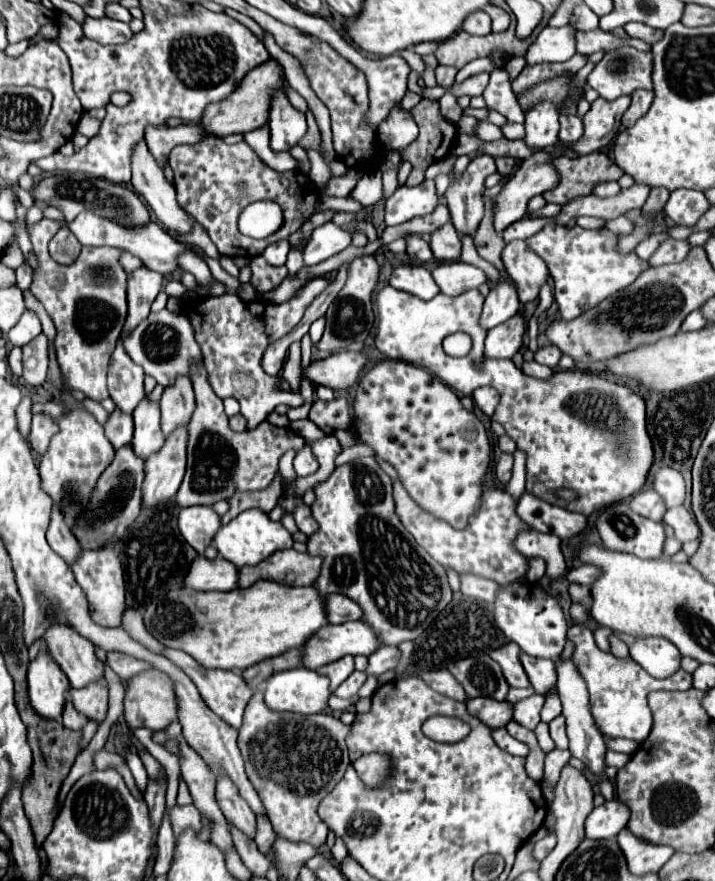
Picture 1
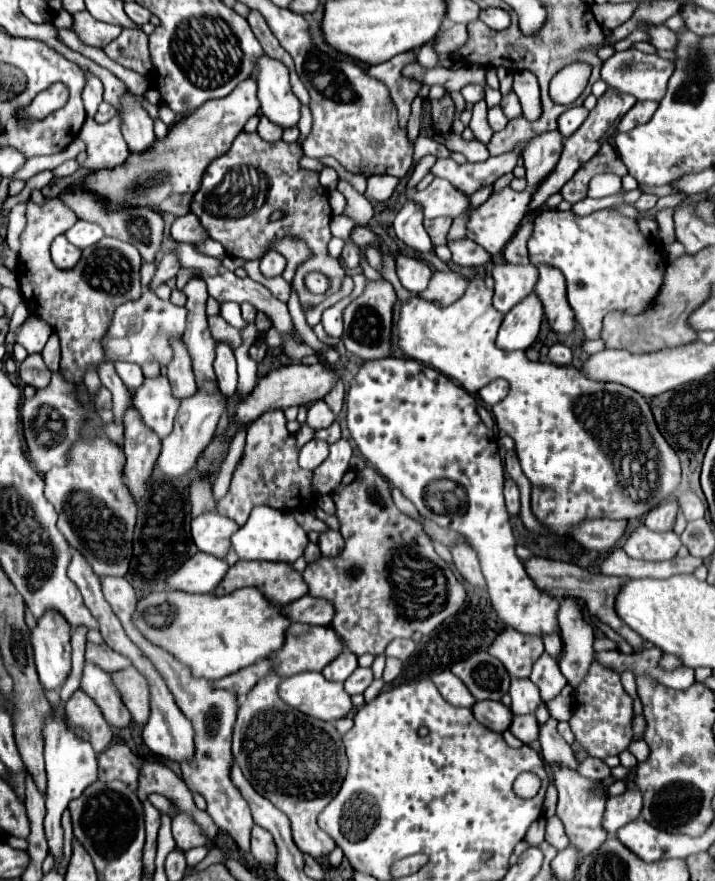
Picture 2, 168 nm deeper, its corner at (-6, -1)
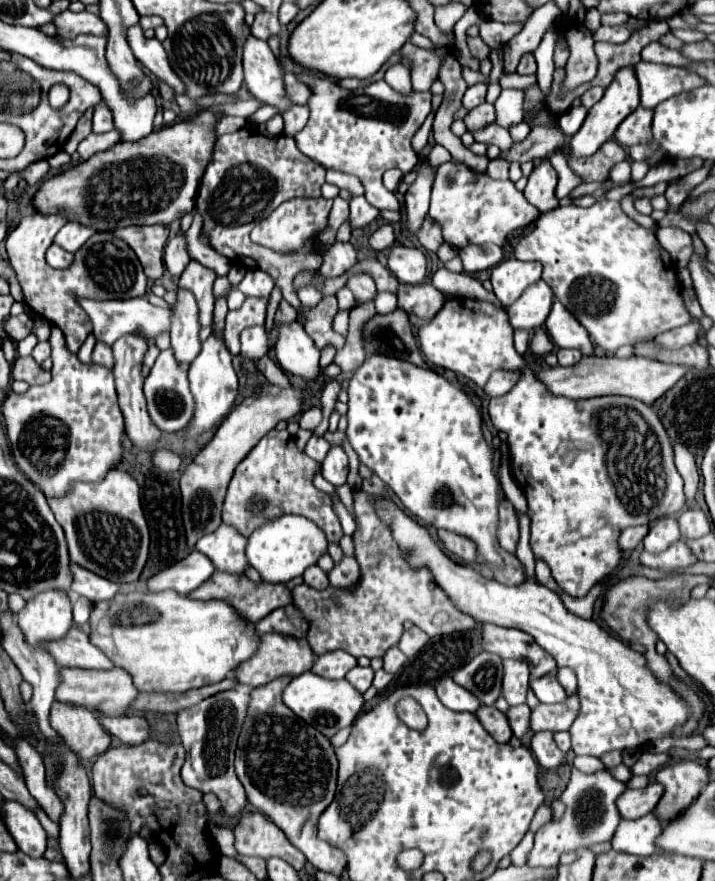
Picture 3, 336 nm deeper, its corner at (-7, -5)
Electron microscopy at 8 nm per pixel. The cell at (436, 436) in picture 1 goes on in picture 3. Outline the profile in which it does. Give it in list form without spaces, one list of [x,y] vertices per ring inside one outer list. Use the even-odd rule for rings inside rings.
[[[372,354],[364,360],[364,364],[350,378],[348,394],[346,436],[360,462],[388,484],[388,488],[418,522],[472,538],[478,546],[480,560],[488,566],[500,566],[502,558],[494,544],[502,490],[496,476],[496,466],[492,462],[492,452],[482,436],[482,418],[472,400],[444,376],[384,354]],[[442,490],[450,492],[452,506],[436,506],[436,494]]]

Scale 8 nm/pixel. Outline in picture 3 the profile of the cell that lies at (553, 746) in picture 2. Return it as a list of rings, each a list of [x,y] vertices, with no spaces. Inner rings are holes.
[[[578,692],[562,704],[538,704],[530,714],[530,730],[568,730],[580,710]]]

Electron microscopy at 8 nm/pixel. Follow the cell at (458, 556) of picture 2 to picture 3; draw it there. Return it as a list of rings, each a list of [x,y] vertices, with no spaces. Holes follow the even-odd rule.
[[[438,530],[438,538],[442,540],[442,544],[446,546],[446,550],[454,552],[456,556],[464,558],[466,562],[472,562],[476,560],[476,544],[466,538],[466,536],[460,536],[456,532],[448,532],[448,530]]]

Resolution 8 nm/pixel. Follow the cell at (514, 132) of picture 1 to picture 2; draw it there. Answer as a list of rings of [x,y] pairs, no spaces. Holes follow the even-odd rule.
[[[497,106],[497,108],[489,108],[489,126],[497,132],[497,130],[503,130],[503,126],[507,126],[509,118],[503,114],[503,110]]]

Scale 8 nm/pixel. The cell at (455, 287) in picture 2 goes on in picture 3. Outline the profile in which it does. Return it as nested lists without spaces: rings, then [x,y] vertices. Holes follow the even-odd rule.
[[[400,284],[398,288],[398,308],[406,314],[414,314],[418,318],[434,318],[436,312],[444,306],[444,296],[434,284]]]

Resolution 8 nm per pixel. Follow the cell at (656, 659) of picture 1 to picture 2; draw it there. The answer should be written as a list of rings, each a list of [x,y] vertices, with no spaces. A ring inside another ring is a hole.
[[[661,654],[661,660],[659,660],[659,666],[661,666],[663,670],[671,672],[671,670],[675,670],[675,668],[683,666],[683,662],[681,662],[681,660],[677,658],[677,656],[673,656],[673,654]]]

